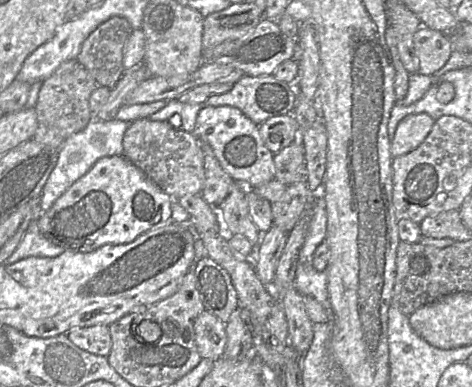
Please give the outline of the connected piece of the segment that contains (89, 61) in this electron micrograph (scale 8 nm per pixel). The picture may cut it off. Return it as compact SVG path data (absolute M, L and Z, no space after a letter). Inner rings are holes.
M115 16L100 24L84 40L76 59L93 76L98 86L112 88L124 74L123 49L132 31L130 23L125 18Z

